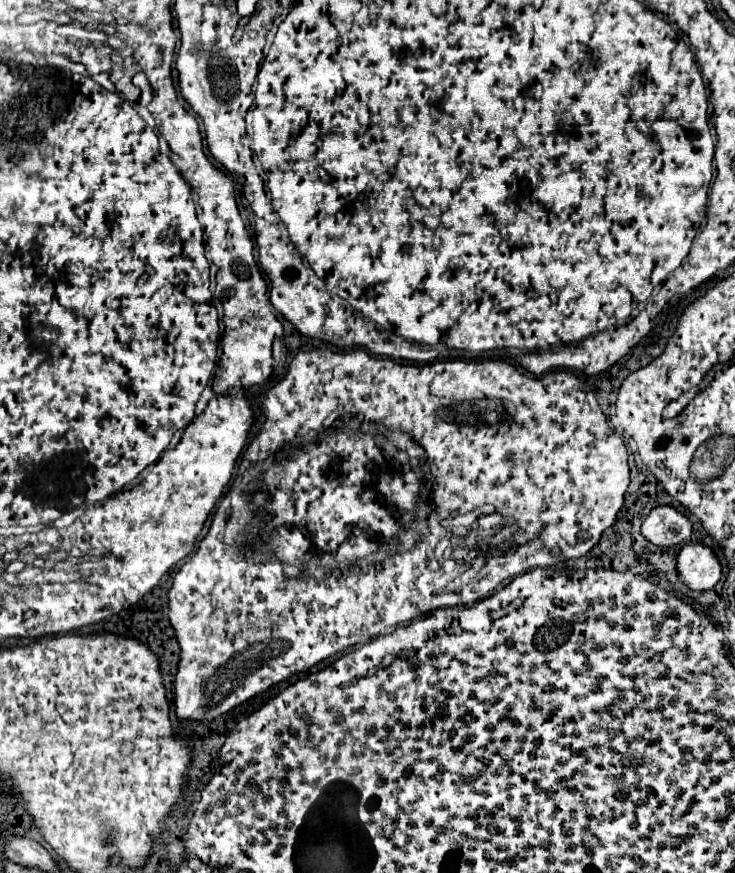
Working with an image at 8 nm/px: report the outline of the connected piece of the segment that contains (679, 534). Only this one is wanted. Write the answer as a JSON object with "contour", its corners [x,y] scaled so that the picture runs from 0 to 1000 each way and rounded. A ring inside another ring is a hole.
{"contour":[[[893,580],[873,600],[879,619],[895,625],[917,625],[939,616],[941,598],[917,580]]]}

